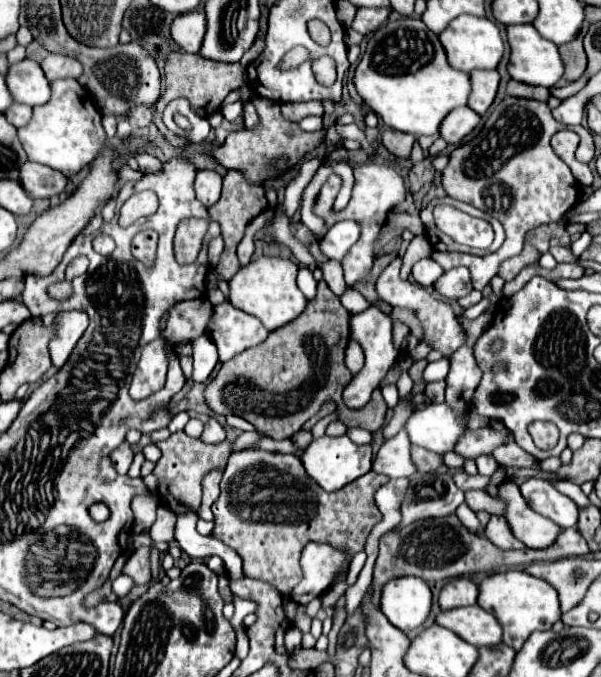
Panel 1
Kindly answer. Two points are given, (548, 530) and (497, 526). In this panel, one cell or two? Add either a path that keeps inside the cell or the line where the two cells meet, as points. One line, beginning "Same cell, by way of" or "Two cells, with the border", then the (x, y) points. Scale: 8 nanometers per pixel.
Two cells, with the border (505, 516), (510, 529), (512, 529), (512, 533), (526, 545), (526, 548)

